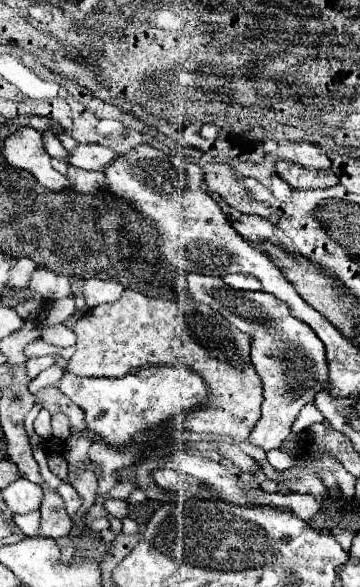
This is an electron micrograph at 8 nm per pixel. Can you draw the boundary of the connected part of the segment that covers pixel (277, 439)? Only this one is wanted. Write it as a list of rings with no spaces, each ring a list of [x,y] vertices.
[[[197,273],[187,275],[189,295],[197,303],[213,307],[233,327],[251,335],[251,363],[263,381],[263,415],[249,435],[249,441],[261,445],[265,451],[277,449],[291,433],[291,425],[305,403],[311,403],[315,393],[327,383],[325,345],[315,331],[295,319],[289,305],[263,291],[237,291],[223,283],[221,277],[205,277]]]

